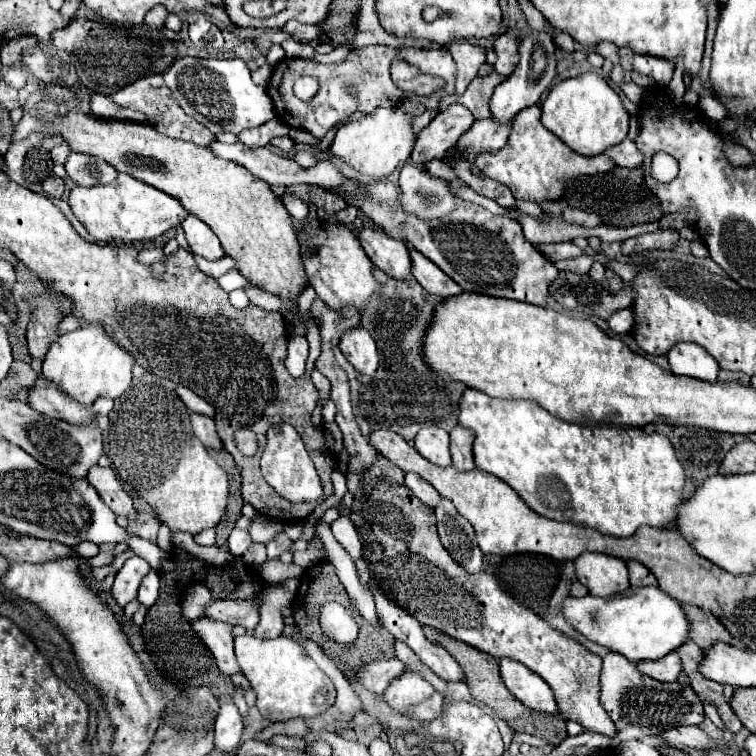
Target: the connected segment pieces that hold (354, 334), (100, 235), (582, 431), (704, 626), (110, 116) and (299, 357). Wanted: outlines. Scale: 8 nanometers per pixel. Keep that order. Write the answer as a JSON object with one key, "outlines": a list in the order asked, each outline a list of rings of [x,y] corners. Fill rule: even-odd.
{"outlines":[[[[355,327],[345,331],[345,335],[339,341],[339,349],[347,357],[347,361],[365,375],[373,375],[379,365],[379,355],[373,337],[363,329]]],[[[117,173],[115,183],[109,185],[71,189],[69,205],[75,217],[85,225],[85,229],[97,241],[105,241],[105,243],[155,239],[163,235],[167,229],[177,227],[181,223],[181,217],[187,215],[187,211],[179,205],[179,201],[127,173]]],[[[477,389],[463,393],[459,425],[475,433],[473,453],[477,469],[505,481],[535,513],[547,519],[591,527],[613,537],[631,537],[643,525],[665,529],[677,523],[679,505],[685,501],[685,471],[665,435],[647,435],[641,429],[617,429],[607,425],[587,429],[549,415],[533,401],[497,399]]],[[[683,605],[683,609],[689,613],[689,619],[693,621],[691,641],[695,641],[701,649],[709,649],[717,641],[731,645],[733,637],[727,633],[727,629],[715,617],[709,617],[709,613],[701,613],[701,609],[697,609],[697,607]]],[[[93,95],[91,97],[91,111],[99,119],[107,121],[131,121],[131,123],[145,123],[145,115],[131,111],[131,109],[121,109],[119,105],[113,105],[113,101],[105,95]]],[[[293,335],[293,337],[289,339],[289,345],[287,345],[287,359],[285,359],[287,371],[289,371],[293,377],[301,377],[301,375],[305,373],[307,355],[309,355],[307,339],[301,337],[301,335]]]]}

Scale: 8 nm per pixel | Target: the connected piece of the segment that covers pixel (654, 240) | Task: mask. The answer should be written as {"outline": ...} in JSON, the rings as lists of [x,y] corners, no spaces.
{"outline":[[[659,229],[655,233],[643,233],[639,237],[623,241],[623,253],[631,255],[631,253],[645,251],[645,249],[675,249],[677,243],[679,243],[679,231]]]}

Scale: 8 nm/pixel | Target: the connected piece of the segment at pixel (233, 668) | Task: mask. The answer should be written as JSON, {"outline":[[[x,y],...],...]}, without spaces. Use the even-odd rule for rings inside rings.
{"outline":[[[203,617],[191,625],[199,633],[199,637],[205,641],[209,651],[213,653],[221,673],[225,673],[225,675],[241,673],[241,667],[233,653],[233,635],[231,635],[233,627],[229,623],[221,623],[221,621]]]}

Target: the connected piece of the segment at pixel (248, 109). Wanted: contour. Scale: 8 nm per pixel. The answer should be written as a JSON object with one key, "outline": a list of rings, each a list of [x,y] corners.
{"outline":[[[181,57],[163,73],[163,79],[177,105],[213,133],[231,131],[237,135],[241,129],[259,127],[275,117],[265,87],[251,81],[251,73],[241,59]]]}

